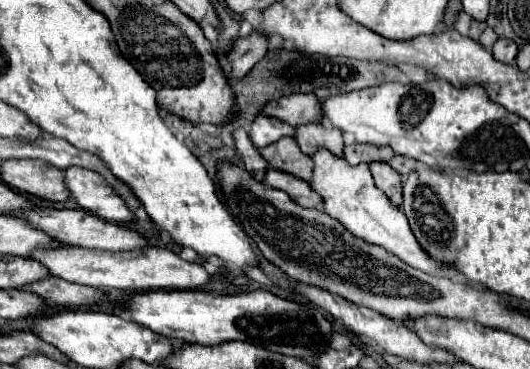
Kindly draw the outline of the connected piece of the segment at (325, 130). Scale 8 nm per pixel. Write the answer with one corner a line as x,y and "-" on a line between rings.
310,123
310,125
298,125
294,139
298,141
298,147
306,153
312,155
316,147
326,147
334,155
342,155
342,131
334,129
332,125
324,123

